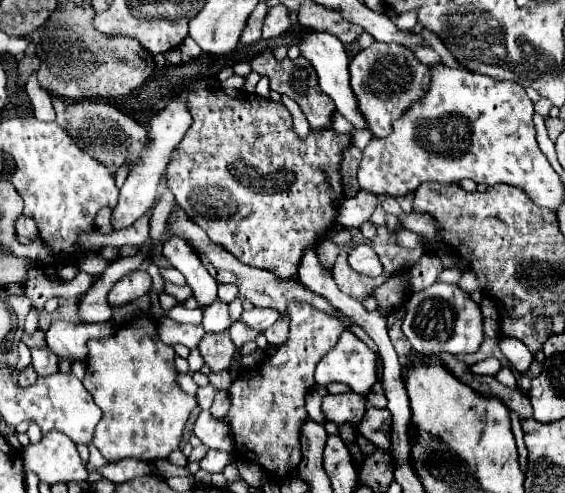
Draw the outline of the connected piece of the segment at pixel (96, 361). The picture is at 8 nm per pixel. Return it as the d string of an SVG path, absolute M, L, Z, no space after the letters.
M141 316L131 325L122 326L118 331L106 339L90 341L88 361L86 361L86 379L82 381L84 387L90 391L94 403L102 409L102 419L94 429L92 443L100 449L100 453L110 461L118 463L126 457L152 463L158 459L166 459L174 449L178 449L184 425L188 421L190 411L196 407L196 399L186 395L176 383L176 367L174 367L174 349L164 345L158 335L154 333L154 319Z

